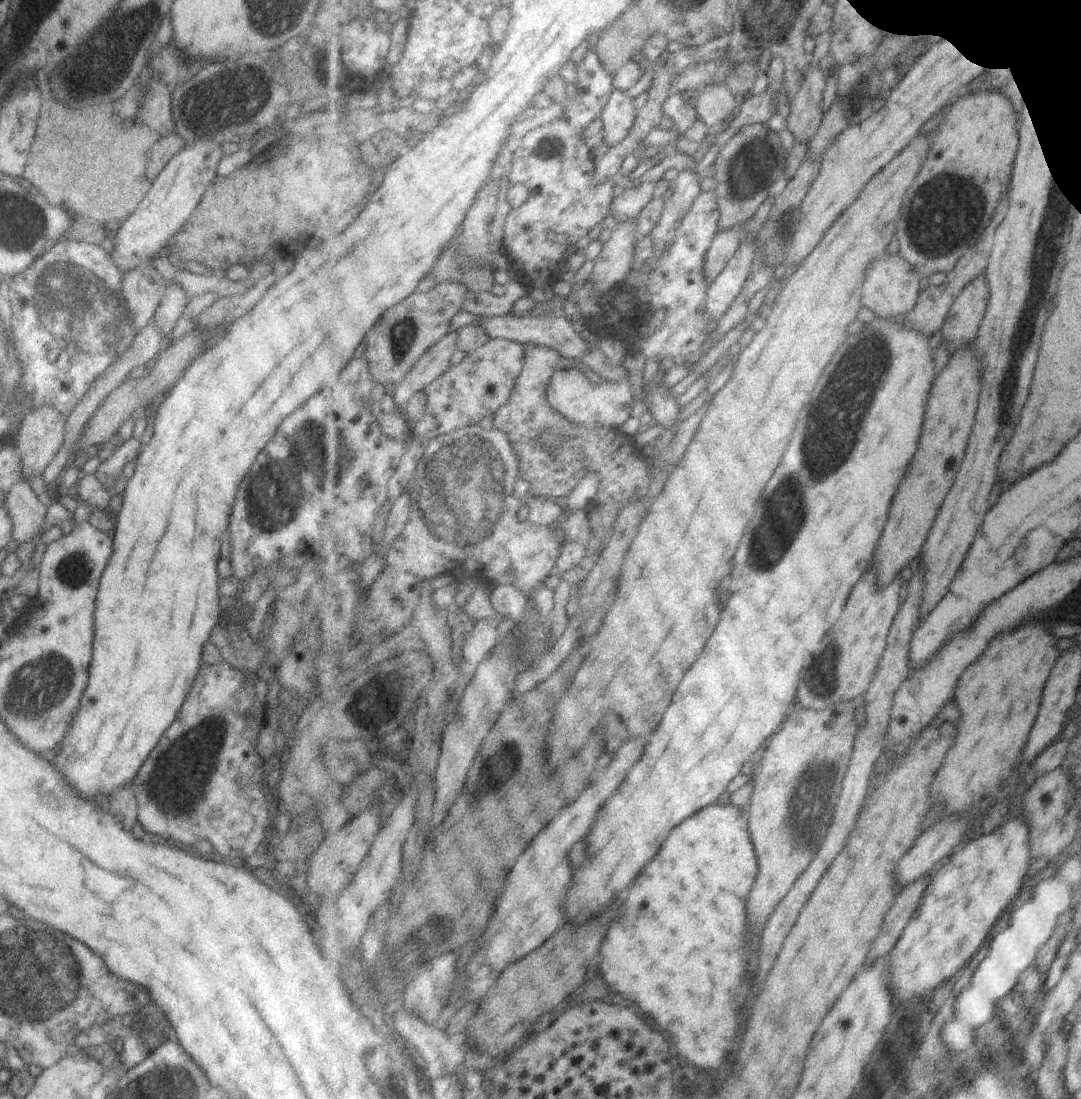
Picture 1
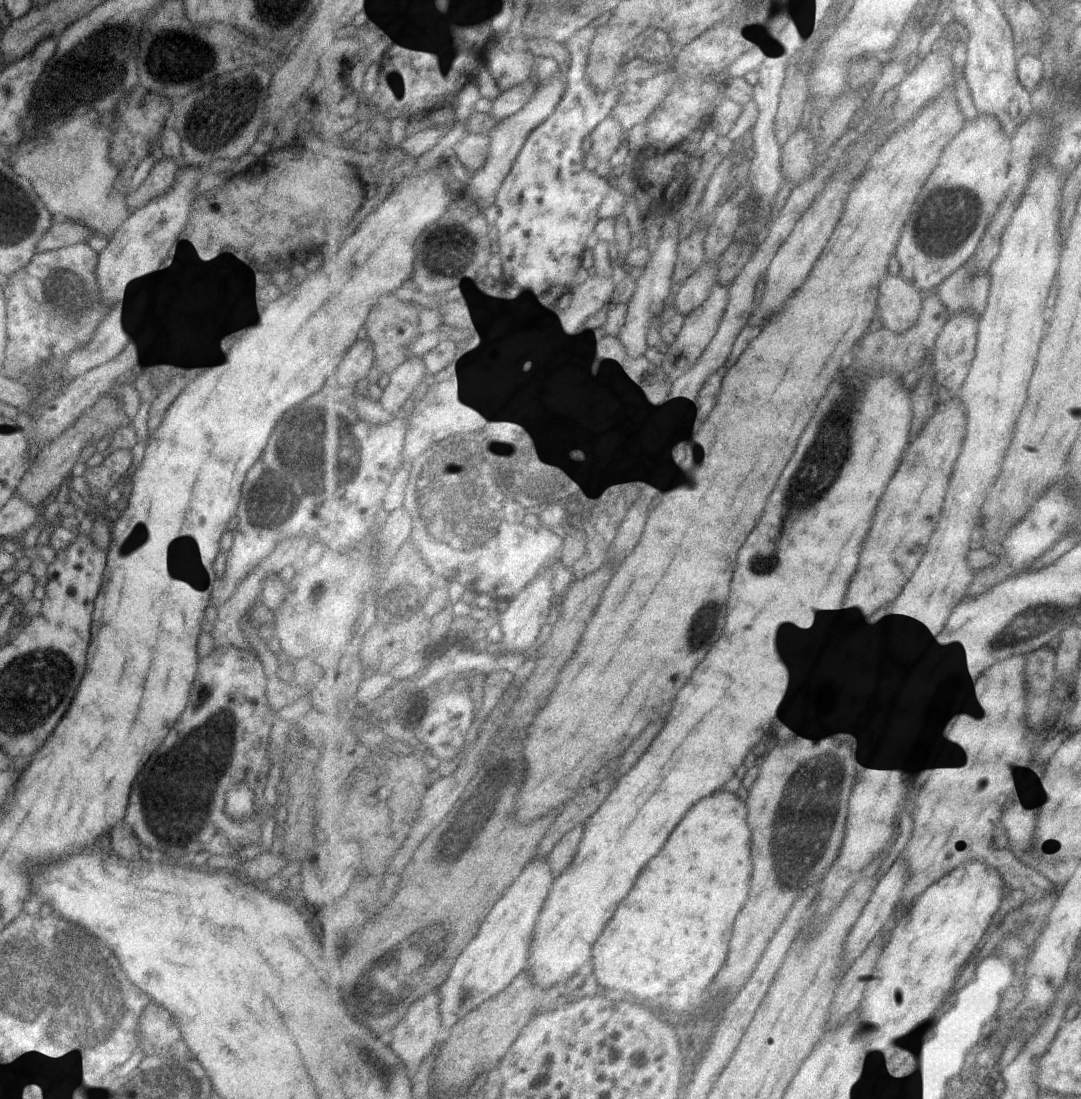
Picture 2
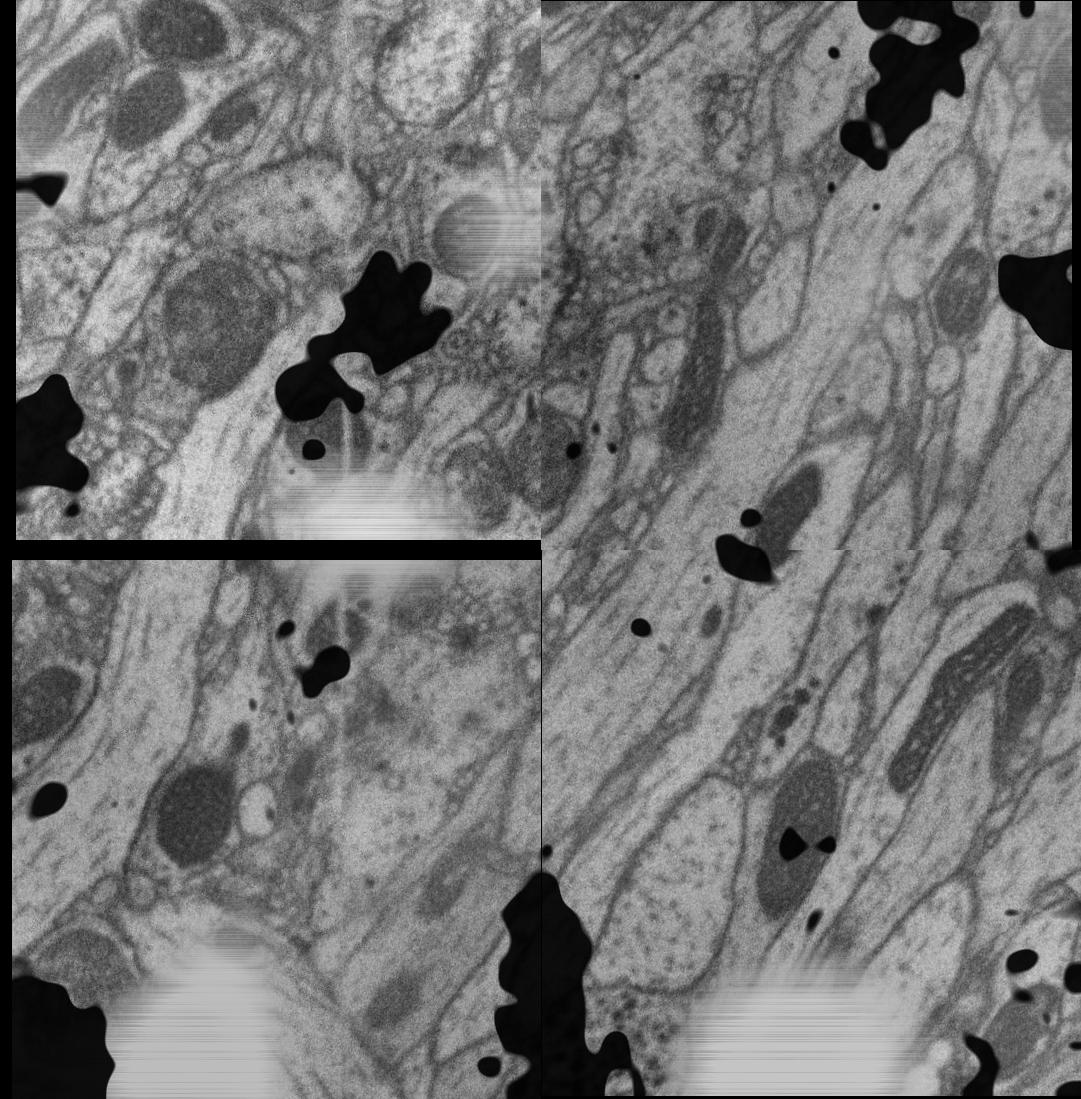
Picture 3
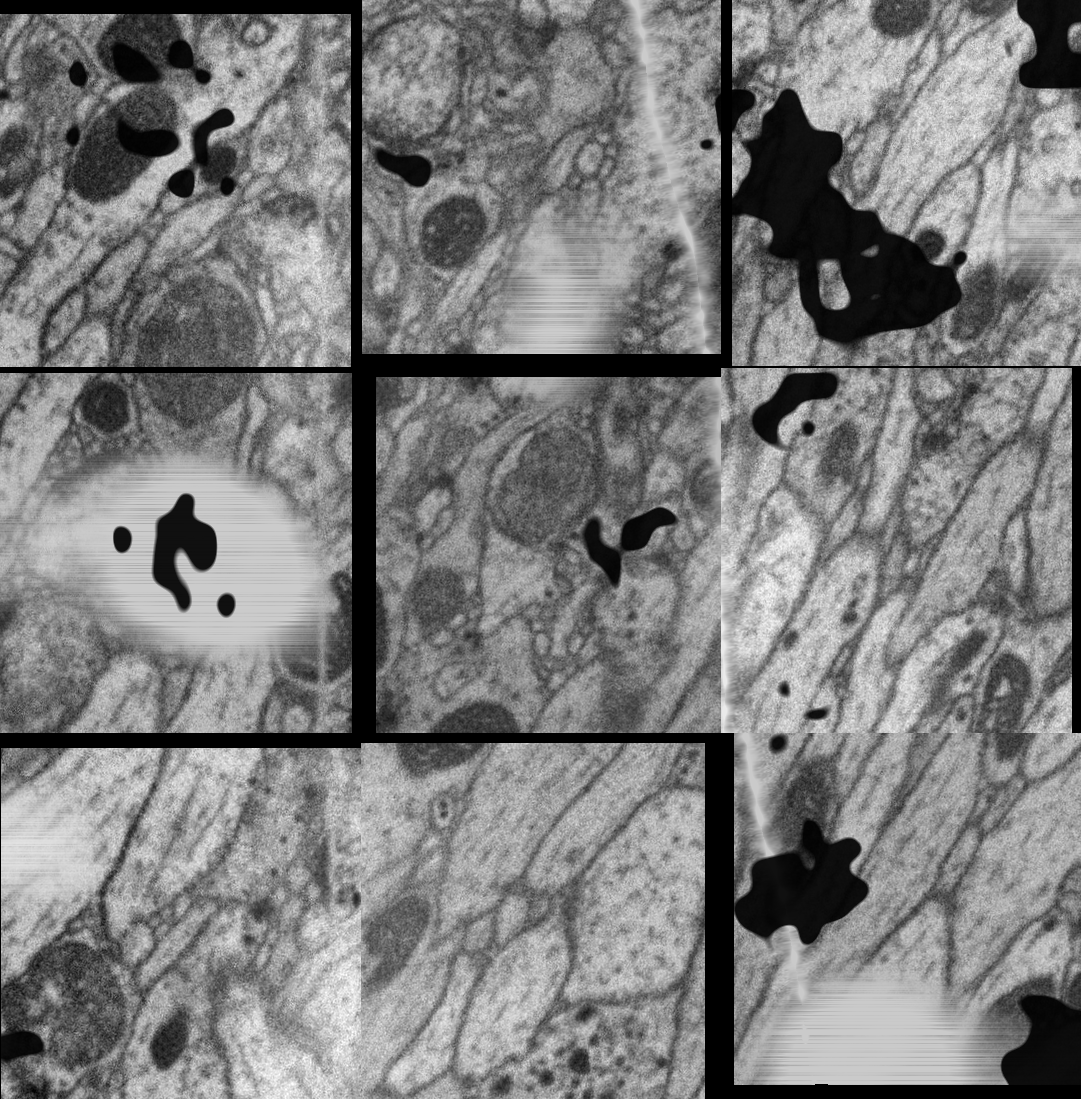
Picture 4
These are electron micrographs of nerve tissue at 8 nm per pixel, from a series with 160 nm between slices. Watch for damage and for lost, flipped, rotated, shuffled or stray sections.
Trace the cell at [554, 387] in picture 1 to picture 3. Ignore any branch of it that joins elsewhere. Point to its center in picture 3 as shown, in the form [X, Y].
[568, 397]

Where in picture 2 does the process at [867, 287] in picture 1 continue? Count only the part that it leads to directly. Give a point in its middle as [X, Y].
[901, 304]

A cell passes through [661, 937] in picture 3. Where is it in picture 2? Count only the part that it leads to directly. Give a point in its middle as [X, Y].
[670, 939]

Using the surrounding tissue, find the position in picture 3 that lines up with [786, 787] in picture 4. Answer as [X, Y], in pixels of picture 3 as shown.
[776, 804]

